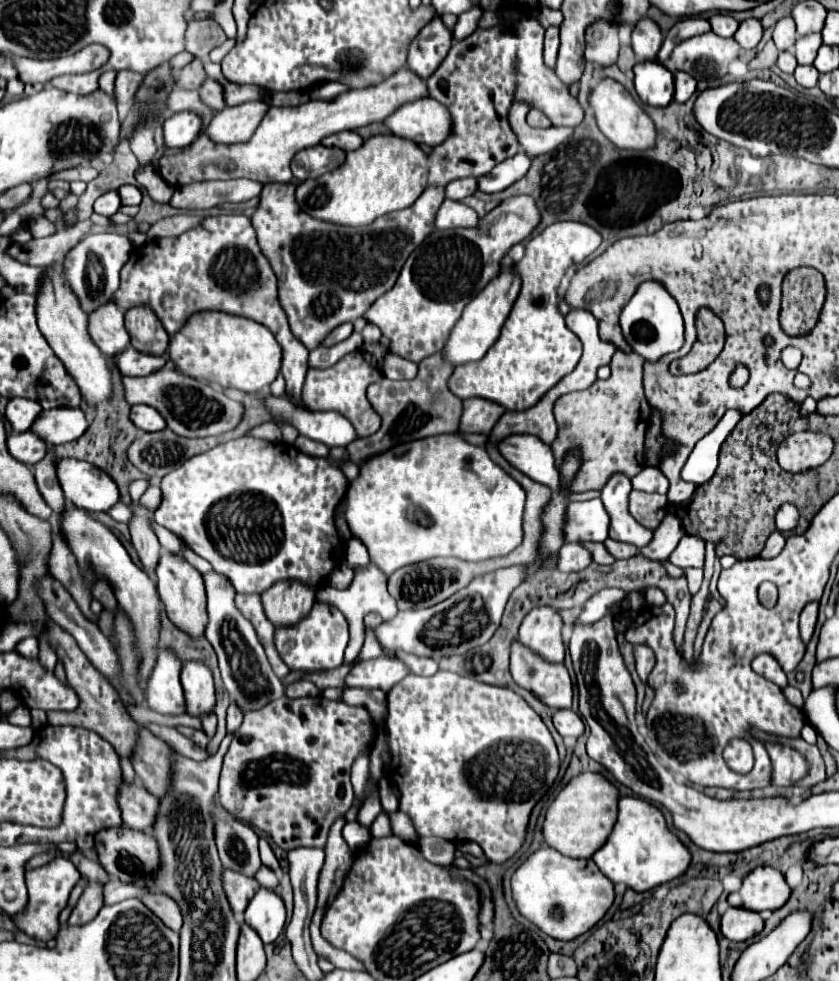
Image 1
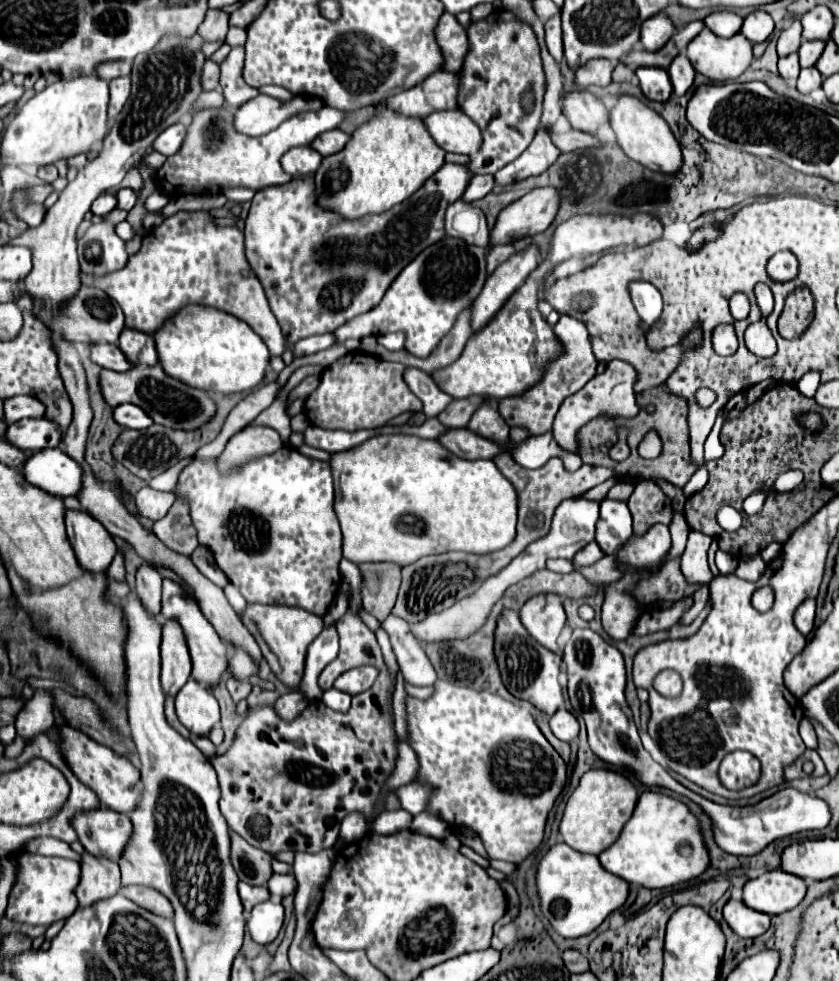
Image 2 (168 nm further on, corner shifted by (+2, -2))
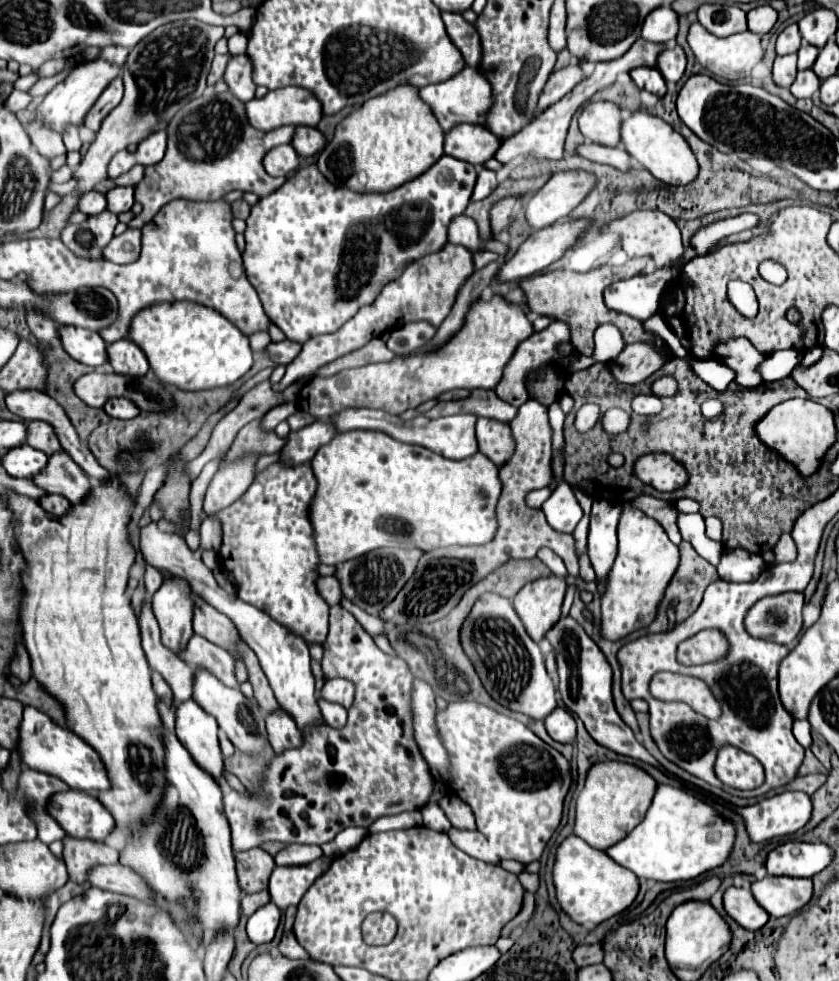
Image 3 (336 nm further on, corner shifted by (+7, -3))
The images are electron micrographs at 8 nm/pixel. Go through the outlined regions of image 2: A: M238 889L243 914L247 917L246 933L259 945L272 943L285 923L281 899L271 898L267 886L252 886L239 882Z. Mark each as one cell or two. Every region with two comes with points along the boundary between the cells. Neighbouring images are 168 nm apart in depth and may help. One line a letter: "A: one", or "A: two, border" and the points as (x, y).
A: two, border (270, 898), (258, 902), (251, 909), (248, 917)

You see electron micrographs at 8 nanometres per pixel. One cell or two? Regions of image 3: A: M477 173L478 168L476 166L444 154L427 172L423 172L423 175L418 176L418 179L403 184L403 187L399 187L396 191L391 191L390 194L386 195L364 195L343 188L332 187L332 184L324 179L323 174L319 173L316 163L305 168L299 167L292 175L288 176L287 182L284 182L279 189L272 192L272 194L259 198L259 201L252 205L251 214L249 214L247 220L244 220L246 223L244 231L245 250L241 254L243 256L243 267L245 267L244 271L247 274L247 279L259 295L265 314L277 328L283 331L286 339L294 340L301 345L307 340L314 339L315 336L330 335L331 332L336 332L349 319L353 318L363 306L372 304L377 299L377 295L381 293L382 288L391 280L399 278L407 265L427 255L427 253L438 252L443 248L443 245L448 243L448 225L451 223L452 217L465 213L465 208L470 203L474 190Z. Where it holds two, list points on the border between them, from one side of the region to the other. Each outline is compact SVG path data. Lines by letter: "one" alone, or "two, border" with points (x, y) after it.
A: one

